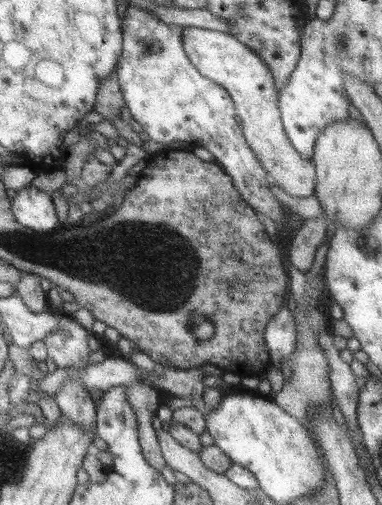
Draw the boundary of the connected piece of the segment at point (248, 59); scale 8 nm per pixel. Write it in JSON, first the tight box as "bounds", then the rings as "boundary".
{"bounds":[182,26,316,198],"boundary":[[[185,26],[182,42],[187,57],[199,73],[229,92],[236,115],[241,119],[245,139],[267,171],[269,183],[275,183],[291,197],[306,198],[315,195],[316,167],[305,160],[289,141],[278,108],[279,92],[274,86],[273,74],[256,53],[231,34],[200,27]]]}

